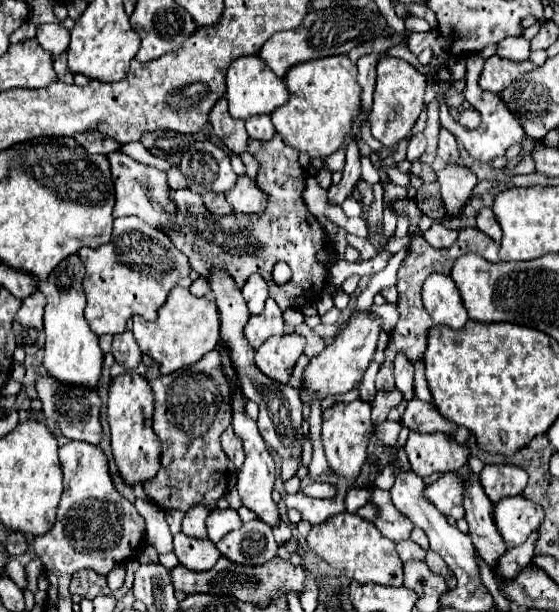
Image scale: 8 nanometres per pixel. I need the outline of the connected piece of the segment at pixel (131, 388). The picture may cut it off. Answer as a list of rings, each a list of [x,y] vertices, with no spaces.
[[[126,370],[124,374],[112,380],[108,392],[110,444],[118,472],[128,488],[134,488],[136,484],[144,484],[146,478],[154,478],[154,474],[158,472],[160,446],[158,446],[158,436],[150,426],[152,410],[154,410],[154,396],[150,384],[142,374],[138,374],[136,370],[132,372]]]

